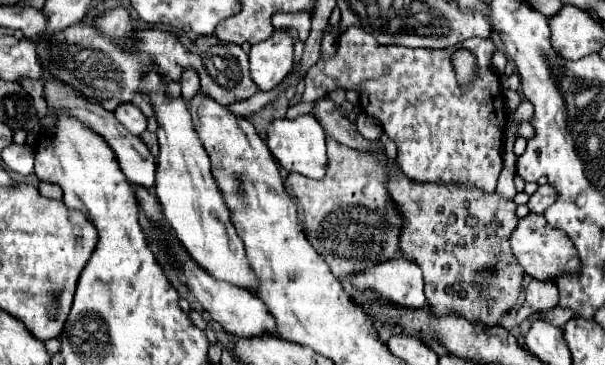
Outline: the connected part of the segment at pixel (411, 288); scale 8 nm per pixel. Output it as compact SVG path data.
M403 256L363 270L355 284L361 288L375 288L377 284L377 290L373 290L377 296L405 308L423 308L427 304L421 266Z

